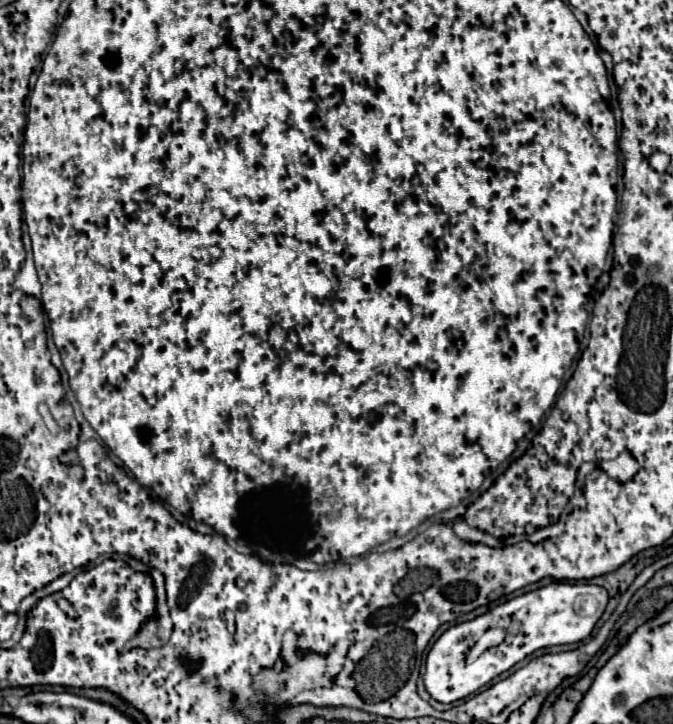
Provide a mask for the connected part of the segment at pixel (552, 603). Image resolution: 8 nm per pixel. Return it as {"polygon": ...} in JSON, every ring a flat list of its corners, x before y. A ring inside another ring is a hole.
{"polygon":[[550,583,546,587,540,587,538,591,514,597,492,611,476,617,474,621,466,621,460,625,452,625,446,629,440,639,432,645,428,653,428,665,424,673,424,685,426,691,440,703,454,703,458,699,466,699,468,695,476,693,480,687,488,685,492,679,526,659,536,649,554,647,554,645,570,645,580,643,586,637,590,637,594,625,602,617,604,609,608,605,608,593,604,587,596,585,570,585,570,583],[590,595,596,599,596,611,592,615,584,615,584,611,578,607,580,597],[490,627,502,627,506,631,506,639,502,645,494,647,494,651,486,651,480,655,480,659,472,665,466,663,466,655,470,647,476,645,476,641,484,635]]}

